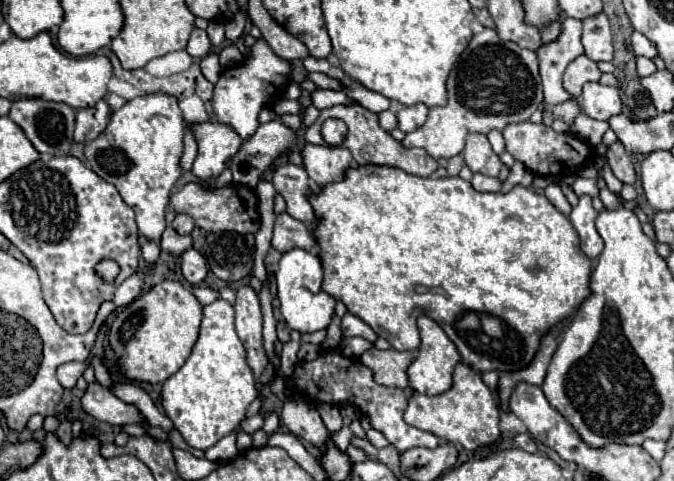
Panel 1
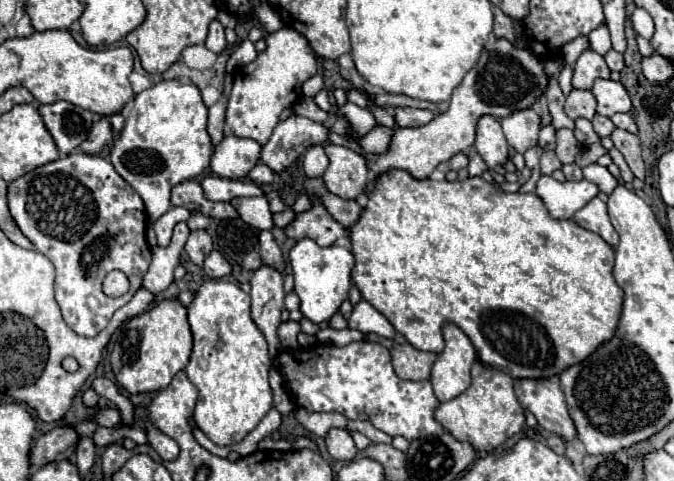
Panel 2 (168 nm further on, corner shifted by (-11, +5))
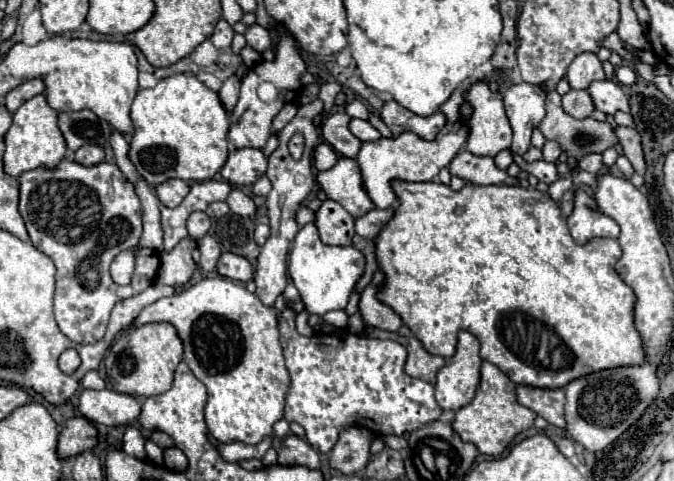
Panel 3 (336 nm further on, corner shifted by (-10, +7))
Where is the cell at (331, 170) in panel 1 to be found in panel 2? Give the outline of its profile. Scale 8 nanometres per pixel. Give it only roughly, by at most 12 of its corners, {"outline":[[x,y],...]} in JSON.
{"outline":[[327,143],[327,189],[355,199],[369,181],[365,157]]}

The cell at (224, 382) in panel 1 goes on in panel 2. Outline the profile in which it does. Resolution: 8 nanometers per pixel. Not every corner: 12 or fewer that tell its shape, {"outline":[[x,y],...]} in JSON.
{"outline":[[205,281],[187,311],[195,425],[237,443],[273,407],[249,295]]}

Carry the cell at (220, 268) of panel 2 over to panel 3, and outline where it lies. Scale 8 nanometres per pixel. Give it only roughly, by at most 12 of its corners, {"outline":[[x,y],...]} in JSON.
{"outline":[[224,253],[218,273],[232,281],[248,283],[254,267],[246,257]]}

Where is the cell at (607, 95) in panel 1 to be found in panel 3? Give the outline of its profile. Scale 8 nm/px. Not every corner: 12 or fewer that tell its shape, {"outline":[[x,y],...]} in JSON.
{"outline":[[594,81],[588,87],[594,107],[606,115],[630,111],[616,81]]}

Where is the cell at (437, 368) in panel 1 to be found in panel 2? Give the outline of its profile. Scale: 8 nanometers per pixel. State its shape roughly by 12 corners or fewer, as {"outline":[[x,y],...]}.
{"outline":[[443,325],[445,349],[431,367],[439,401],[471,385],[477,359],[469,337]]}

